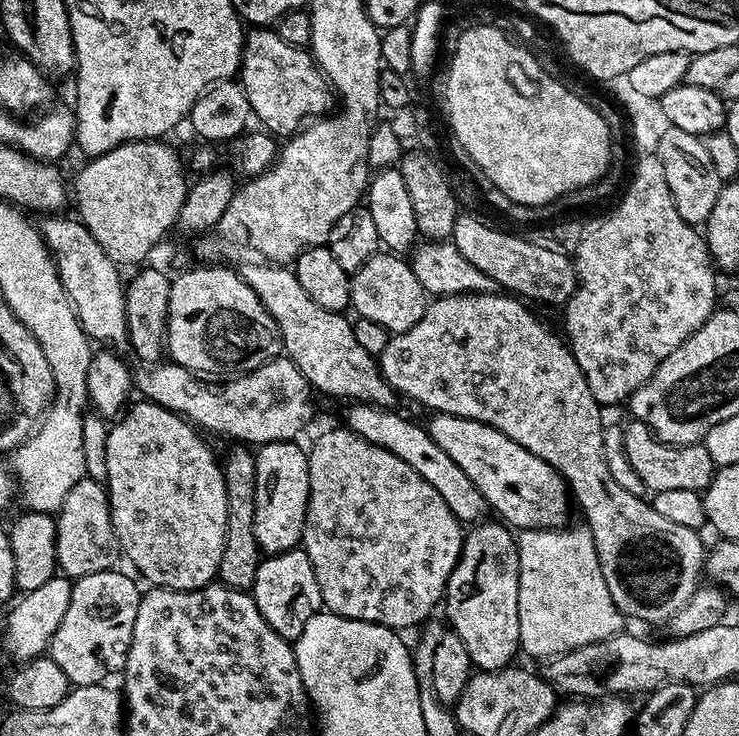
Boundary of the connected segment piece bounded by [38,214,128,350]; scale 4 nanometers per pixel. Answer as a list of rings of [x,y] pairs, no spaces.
[[[64,214],[45,215],[41,219],[44,221],[39,221],[38,227],[45,246],[56,261],[56,272],[60,275],[60,281],[70,298],[78,322],[88,339],[97,345],[111,346],[116,350],[127,349],[128,327],[124,306],[126,284],[123,279],[120,281],[121,265],[115,264],[110,254],[102,250],[87,223],[79,219],[67,220],[66,217]]]

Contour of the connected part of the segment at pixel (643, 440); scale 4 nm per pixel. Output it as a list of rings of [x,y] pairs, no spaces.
[[[629,419],[624,428],[624,456],[632,472],[648,487],[649,493],[658,490],[694,490],[703,493],[716,475],[717,465],[712,463],[710,454],[703,443],[663,444],[641,420]]]

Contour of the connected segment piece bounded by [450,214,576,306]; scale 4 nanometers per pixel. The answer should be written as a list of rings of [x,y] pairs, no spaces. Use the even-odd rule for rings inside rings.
[[[460,214],[454,222],[450,243],[458,246],[462,258],[478,266],[482,274],[494,278],[501,289],[525,301],[541,300],[544,304],[563,305],[576,289],[576,266],[565,253],[546,250],[530,238],[524,240],[512,232],[499,232],[472,216]]]

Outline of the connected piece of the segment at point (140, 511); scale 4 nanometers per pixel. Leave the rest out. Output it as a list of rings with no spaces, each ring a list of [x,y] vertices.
[[[151,402],[139,403],[133,403],[108,429],[106,487],[114,530],[121,553],[128,555],[129,562],[149,580],[149,585],[193,592],[213,583],[220,571],[226,538],[224,473],[204,445],[205,437],[183,416]]]

